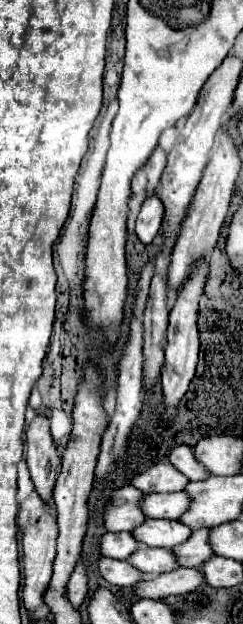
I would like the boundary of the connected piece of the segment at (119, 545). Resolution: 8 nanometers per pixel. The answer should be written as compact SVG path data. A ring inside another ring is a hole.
M105 532L99 540L99 552L101 556L125 560L129 554L137 548L137 542L131 538L129 532Z

